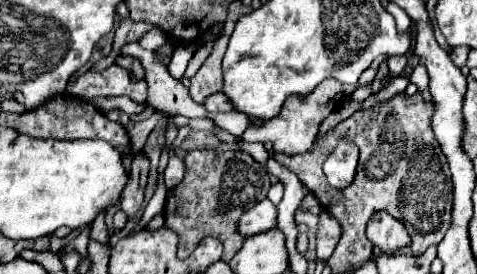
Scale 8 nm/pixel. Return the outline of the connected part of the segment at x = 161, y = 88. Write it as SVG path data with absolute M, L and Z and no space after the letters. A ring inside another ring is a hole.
M132 42L123 46L120 55L131 55L144 62L148 82L148 106L188 118L206 116L206 108L190 98L184 84L180 80L174 80L166 66L160 66L154 52L142 50L138 42Z

